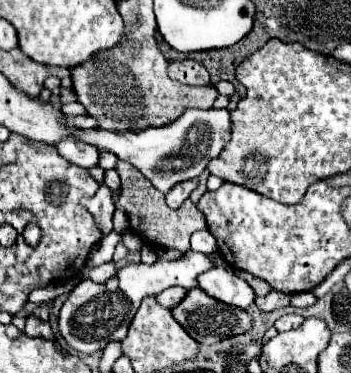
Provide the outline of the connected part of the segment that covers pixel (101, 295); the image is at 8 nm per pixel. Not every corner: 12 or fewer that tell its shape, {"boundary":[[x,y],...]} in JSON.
{"boundary":[[212,260],[128,264],[104,284],[82,280],[60,310],[82,354],[122,342],[146,296],[198,286]]}

